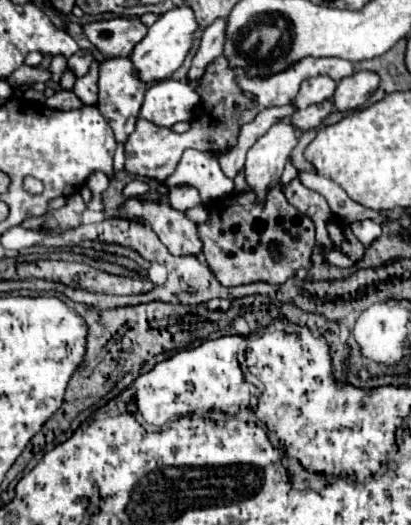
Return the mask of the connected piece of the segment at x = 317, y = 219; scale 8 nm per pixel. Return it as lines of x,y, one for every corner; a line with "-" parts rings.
293,180
291,184
283,186
283,192
285,192
285,198
289,200
289,204
293,204
297,210
301,210
303,214
307,214
315,228
317,228
317,242
319,244
325,244
325,246
333,246
329,236
327,236
327,230
325,230
325,222
329,218
333,218
333,212
327,204
327,200
317,194
315,190
309,190
305,188
299,180

